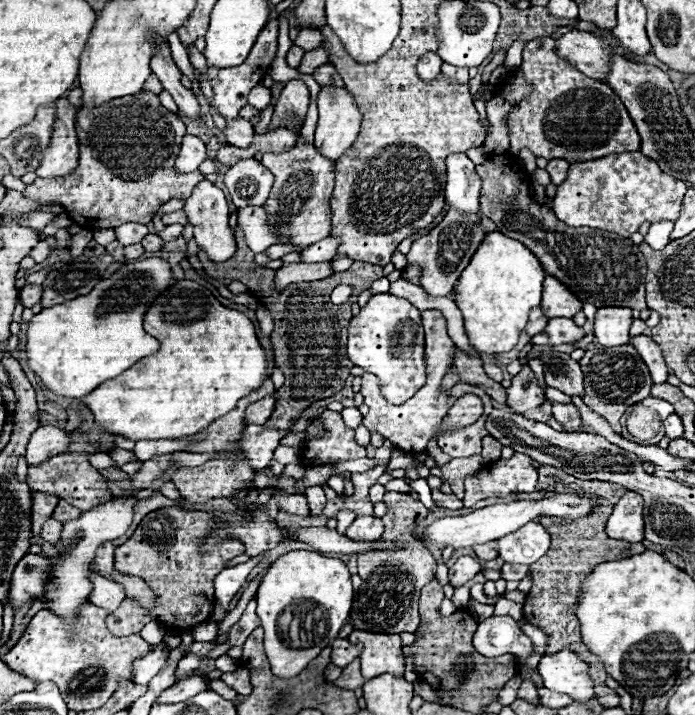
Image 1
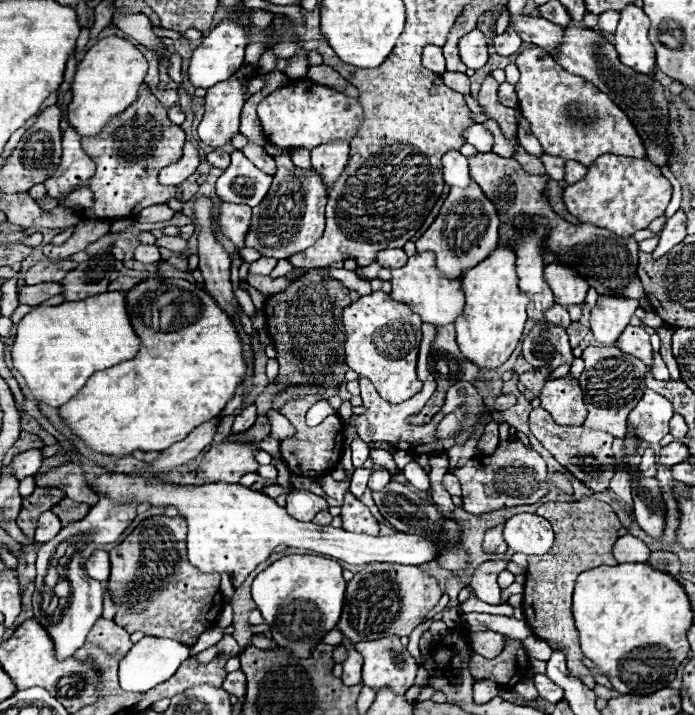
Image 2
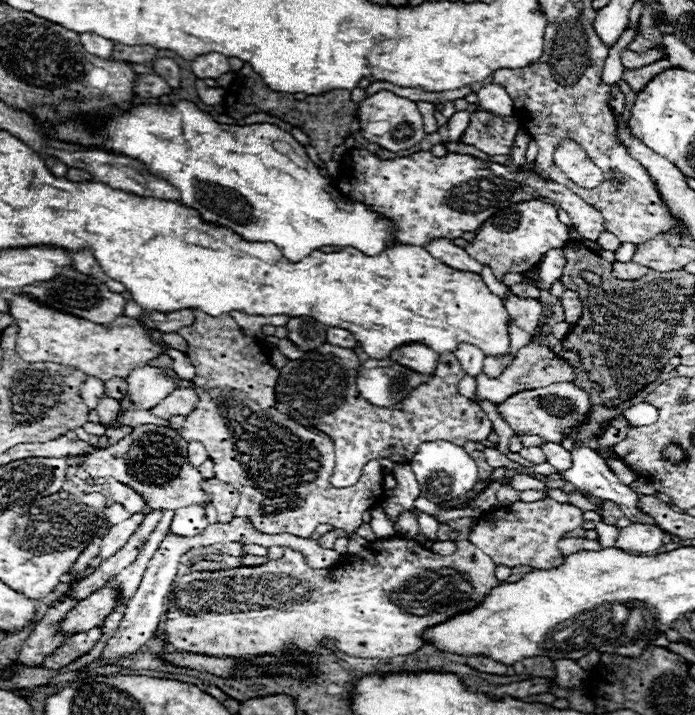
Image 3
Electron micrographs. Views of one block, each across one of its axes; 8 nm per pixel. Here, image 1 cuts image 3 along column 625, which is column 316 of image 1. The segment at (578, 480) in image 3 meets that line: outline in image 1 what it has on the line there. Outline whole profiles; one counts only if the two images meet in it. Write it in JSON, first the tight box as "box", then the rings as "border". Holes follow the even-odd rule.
{"box":[306,486,326,516],"border":[[[322,486],[306,488],[306,498],[308,498],[308,506],[310,506],[310,516],[318,516],[326,504],[326,496],[324,496]]]}

